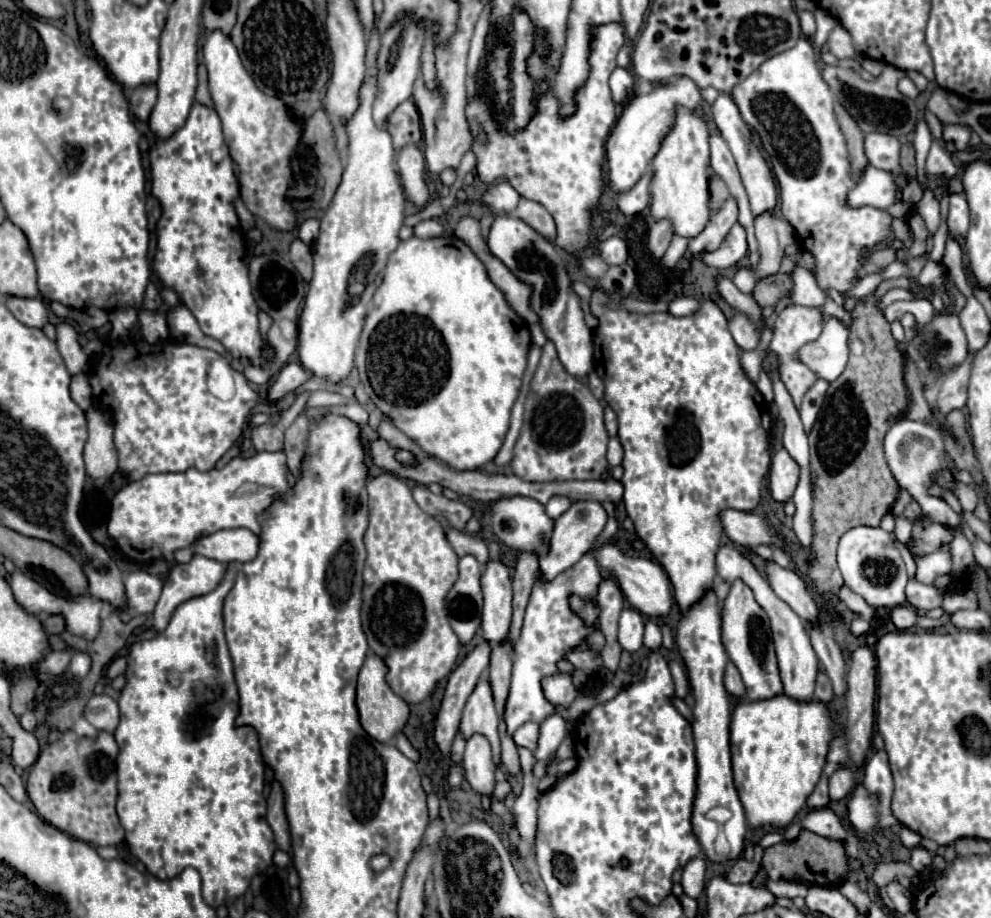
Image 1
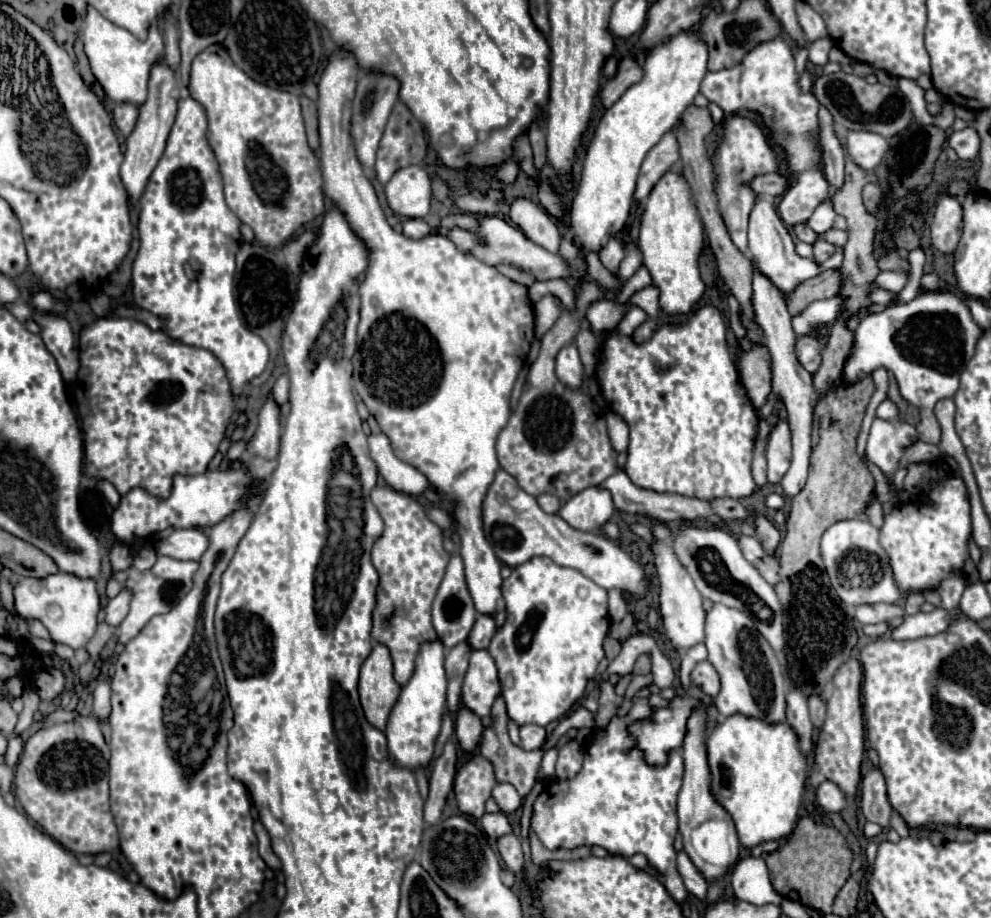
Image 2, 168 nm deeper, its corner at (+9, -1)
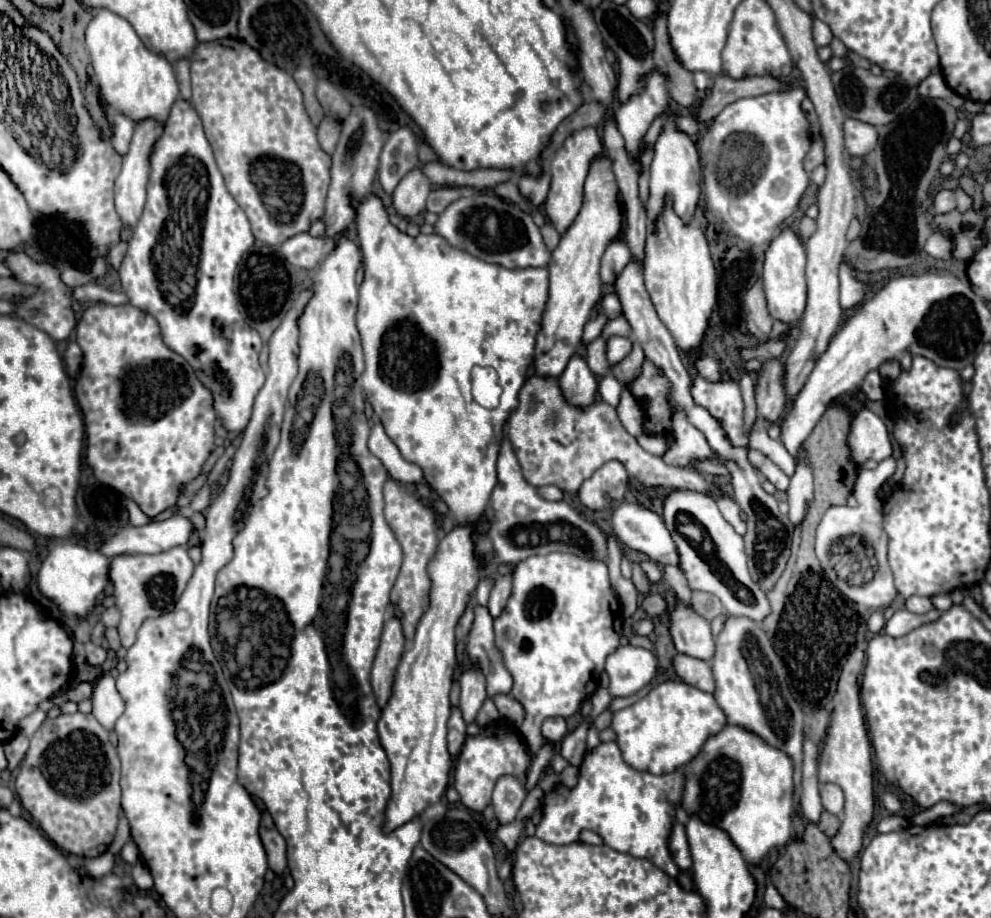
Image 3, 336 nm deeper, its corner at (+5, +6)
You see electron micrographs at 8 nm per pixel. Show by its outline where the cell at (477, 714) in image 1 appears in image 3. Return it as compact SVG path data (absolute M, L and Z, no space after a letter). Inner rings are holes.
M476 605L474 607L474 623L468 635L468 655L470 659L482 669L486 683L488 683L488 695L496 693L510 693L512 689L512 675L506 671L502 663L502 655L494 645L494 631L492 631L492 615L488 607Z

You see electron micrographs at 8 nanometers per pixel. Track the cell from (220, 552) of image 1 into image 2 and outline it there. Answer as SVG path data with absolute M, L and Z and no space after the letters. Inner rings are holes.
M174 530L166 540L158 540L154 544L158 554L176 558L176 560L200 560L202 554L208 550L210 540L208 536L198 530Z

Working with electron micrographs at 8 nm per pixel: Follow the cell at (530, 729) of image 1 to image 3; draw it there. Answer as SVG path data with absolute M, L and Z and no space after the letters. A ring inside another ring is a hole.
M550 717L542 723L542 735L550 741L562 741L566 733L568 733L568 725L566 719L562 717Z

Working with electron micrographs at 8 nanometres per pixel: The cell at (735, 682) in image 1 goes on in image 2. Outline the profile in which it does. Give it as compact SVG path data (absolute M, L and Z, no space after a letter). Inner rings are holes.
M708 660L696 664L696 668L692 670L692 682L694 682L704 694L708 694L708 696L712 696L712 698L718 696L720 678L718 678L718 672L714 670L714 666L710 666Z

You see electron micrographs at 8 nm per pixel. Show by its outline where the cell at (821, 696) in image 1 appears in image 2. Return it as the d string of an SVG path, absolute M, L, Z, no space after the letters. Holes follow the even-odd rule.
M814 694L814 698L808 700L810 702L810 718L812 718L812 724L816 728L820 728L824 724L824 718L826 718L826 704L820 696Z

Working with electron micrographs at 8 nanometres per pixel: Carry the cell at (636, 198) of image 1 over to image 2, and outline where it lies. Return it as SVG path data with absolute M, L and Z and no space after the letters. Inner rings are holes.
M666 134L644 158L642 162L642 174L638 176L638 184L636 184L636 192L634 192L634 200L640 202L644 200L652 186L658 182L658 178L670 170L670 168L678 168L680 166L680 154L678 154L678 142L674 138L674 134Z

